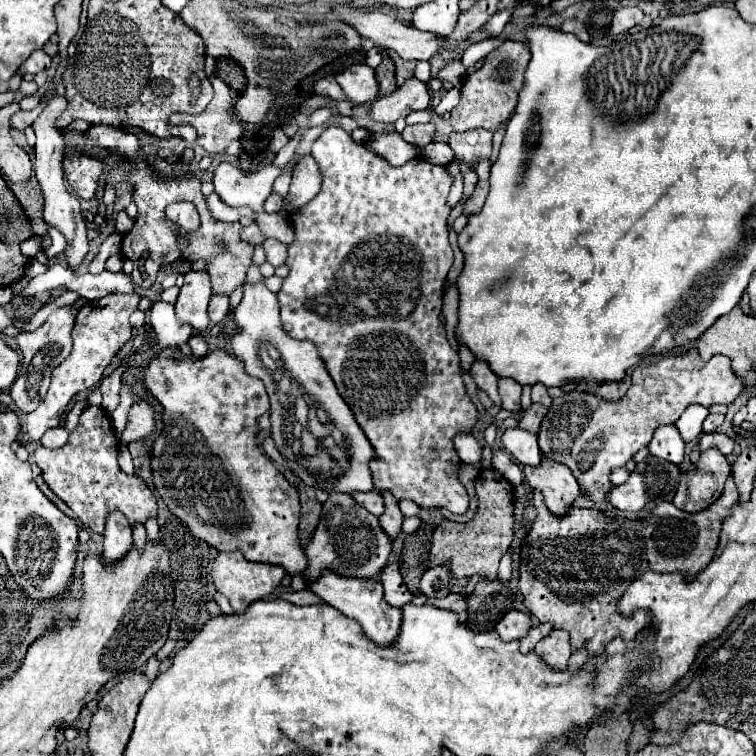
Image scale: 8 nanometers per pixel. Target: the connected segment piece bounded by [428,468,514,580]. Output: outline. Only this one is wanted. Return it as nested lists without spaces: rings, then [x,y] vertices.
[[[486,468],[480,472],[476,480],[476,494],[480,500],[476,516],[466,524],[456,524],[444,520],[442,526],[434,532],[432,542],[432,560],[428,564],[448,564],[452,574],[460,578],[470,578],[480,574],[482,578],[494,580],[498,572],[498,562],[506,554],[514,538],[514,500],[512,500],[512,484],[494,468]]]

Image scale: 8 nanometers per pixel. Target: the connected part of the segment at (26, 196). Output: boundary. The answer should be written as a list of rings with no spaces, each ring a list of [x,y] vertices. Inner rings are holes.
[[[30,178],[28,182],[22,182],[22,184],[14,184],[9,180],[6,180],[6,182],[12,188],[12,192],[16,194],[16,198],[20,200],[26,216],[30,218],[34,234],[36,236],[46,236],[48,234],[48,226],[44,224],[44,216],[42,216],[44,196],[42,196],[38,180]]]

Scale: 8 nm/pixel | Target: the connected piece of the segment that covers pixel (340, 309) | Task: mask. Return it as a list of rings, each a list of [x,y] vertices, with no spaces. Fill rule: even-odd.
[[[328,126],[318,140],[312,146],[312,154],[316,162],[320,164],[320,170],[324,174],[322,188],[312,198],[306,206],[302,206],[298,212],[292,214],[292,224],[296,232],[294,244],[288,246],[288,260],[286,266],[290,268],[290,274],[284,278],[282,290],[278,292],[280,300],[280,316],[282,316],[282,326],[292,338],[306,338],[312,340],[324,362],[328,372],[334,376],[334,382],[338,386],[340,396],[346,400],[350,410],[356,416],[356,422],[368,436],[372,448],[374,448],[374,460],[370,462],[372,478],[374,478],[374,490],[378,492],[390,492],[396,500],[412,500],[420,508],[434,510],[434,508],[446,508],[452,514],[464,514],[468,510],[468,494],[458,480],[458,464],[460,458],[454,450],[454,436],[460,432],[472,432],[476,426],[476,406],[466,394],[464,380],[462,380],[462,368],[458,360],[458,352],[450,346],[446,338],[444,324],[440,320],[440,310],[442,310],[442,288],[446,274],[452,266],[452,248],[448,242],[448,228],[446,220],[450,214],[450,208],[446,206],[446,196],[450,192],[450,186],[454,178],[448,172],[448,166],[434,166],[422,158],[414,158],[406,162],[404,166],[390,166],[386,160],[378,158],[374,152],[370,152],[364,144],[356,144],[352,136],[342,128],[342,126]]]

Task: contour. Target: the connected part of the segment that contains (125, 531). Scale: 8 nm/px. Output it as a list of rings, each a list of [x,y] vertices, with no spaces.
[[[112,512],[106,520],[104,530],[104,550],[102,550],[102,562],[104,564],[116,564],[122,560],[132,548],[132,528],[120,512]]]

